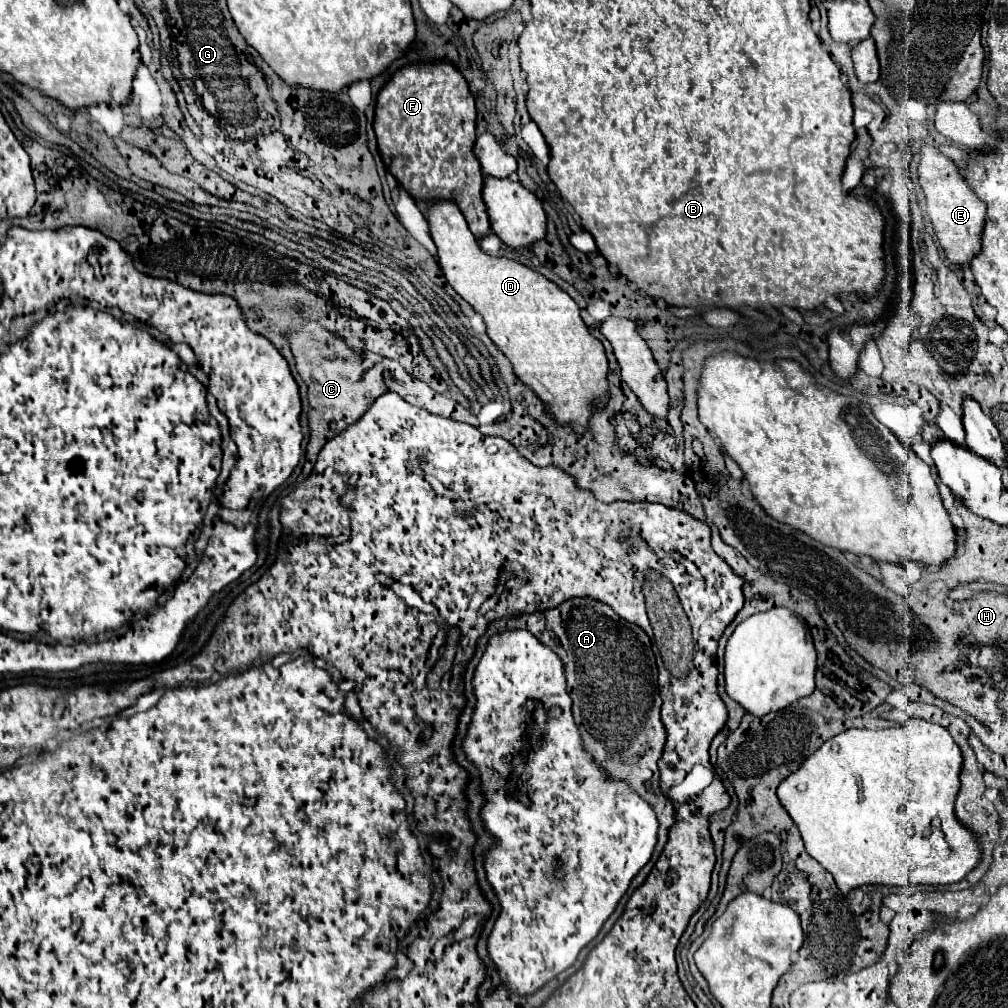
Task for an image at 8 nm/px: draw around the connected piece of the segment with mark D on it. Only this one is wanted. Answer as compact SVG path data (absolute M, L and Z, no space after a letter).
M434 202L428 208L428 224L432 240L438 248L438 264L442 274L446 276L448 284L482 316L486 334L512 362L512 370L518 380L544 402L544 410L552 414L558 424L570 426L576 430L576 434L584 434L590 428L590 418L598 406L604 408L608 404L608 360L602 342L590 336L586 324L582 322L578 304L562 288L558 288L542 274L530 270L528 266L484 254L454 202Z

